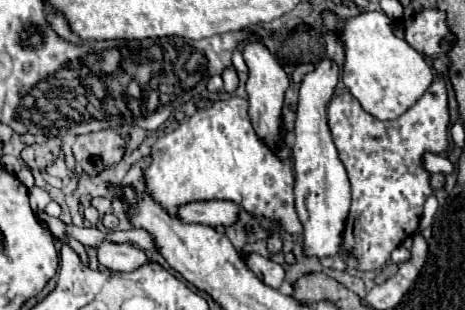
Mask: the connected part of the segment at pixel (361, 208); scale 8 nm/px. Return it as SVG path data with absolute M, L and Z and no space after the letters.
M435 72L433 84L425 90L425 94L399 118L395 120L377 120L369 116L363 106L349 92L335 96L329 104L329 128L333 134L333 142L339 150L339 156L347 168L351 182L351 210L347 228L343 234L343 252L357 260L359 270L379 270L391 256L391 252L411 236L421 220L423 204L433 194L431 188L431 172L427 172L423 164L425 152L443 154L449 148L449 104L447 104L447 84L443 74Z

